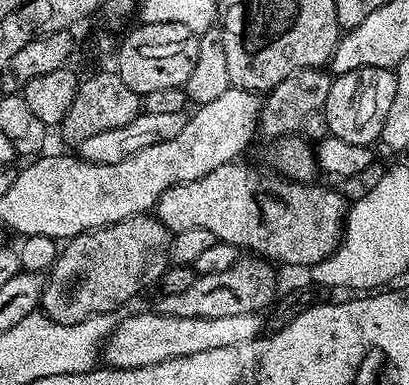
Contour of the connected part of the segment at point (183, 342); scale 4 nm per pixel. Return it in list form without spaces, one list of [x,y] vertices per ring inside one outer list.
[[[153,309],[140,315],[131,313],[113,328],[103,343],[101,359],[108,367],[137,369],[177,357],[189,357],[193,353],[205,353],[209,349],[225,349],[225,345],[241,345],[260,338],[264,330],[263,318],[262,314],[253,313],[240,313],[234,317],[169,317],[159,315]]]

